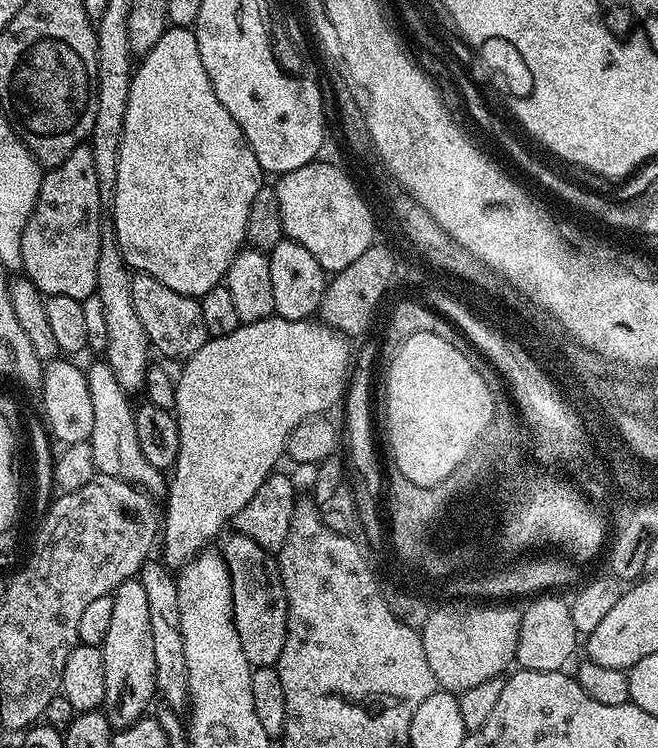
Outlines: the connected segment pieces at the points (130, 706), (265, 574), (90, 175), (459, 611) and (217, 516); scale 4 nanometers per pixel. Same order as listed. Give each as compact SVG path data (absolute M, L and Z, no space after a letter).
M139 578L122 582L111 595L114 611L110 617L110 631L106 633L102 645L104 669L106 670L106 694L102 711L113 729L129 728L134 722L145 719L152 699L157 699L156 667L154 666L154 633L150 631L150 605L146 602L146 589Z
M232 534L225 542L222 555L230 574L234 626L238 630L242 650L246 650L246 658L253 668L271 668L286 646L288 633L288 599L282 586L277 557L258 546L254 538L239 534Z
M87 143L79 144L77 148L70 150L70 158L66 158L66 162L43 173L36 205L22 234L23 275L45 297L61 296L84 301L97 291L96 279L102 229L100 209L102 203L98 190L97 170L94 167L94 154Z
M480 602L477 608L460 606L454 612L434 610L429 614L420 637L426 650L426 662L430 662L430 670L434 670L434 678L443 691L453 694L465 692L481 682L488 682L490 678L504 676L513 667L518 650L521 613L521 609L516 607L512 602Z
M270 315L264 320L241 324L238 330L234 330L225 336L213 336L208 339L189 360L183 361L184 368L175 377L176 382L176 406L174 415L177 422L178 438L181 439L181 446L178 450L178 456L175 467L170 472L170 483L166 488L166 501L168 505L162 508L162 544L164 540L164 557L163 563L169 569L179 570L185 564L190 563L199 552L205 551L209 547L208 540L212 540L224 527L231 525L236 519L238 510L258 494L258 486L266 482L266 478L271 476L276 464L285 455L288 447L288 439L303 420L323 417L328 414L332 407L341 403L342 397L348 387L350 379L350 365L354 360L354 352L351 352L350 341L344 333L336 331L329 324L321 322L316 318L307 320L287 320L278 315Z

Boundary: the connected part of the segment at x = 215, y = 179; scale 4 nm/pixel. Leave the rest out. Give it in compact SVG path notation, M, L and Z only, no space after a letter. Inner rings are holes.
M172 26L154 42L154 50L150 50L135 65L130 82L130 98L126 102L126 122L122 130L121 150L118 154L118 176L117 186L113 191L110 209L112 219L110 225L116 232L117 246L120 247L122 258L129 269L137 273L145 272L170 290L178 290L178 294L205 296L210 290L221 287L222 281L227 277L234 258L245 247L246 244L246 218L250 218L250 202L254 202L254 194L258 194L260 188L265 187L266 173L260 167L254 150L246 142L238 122L230 118L230 110L218 102L218 94L214 94L214 86L206 74L206 66L202 66L202 58L198 54L198 42L196 33L188 26Z

